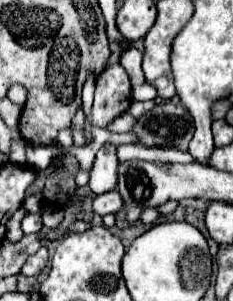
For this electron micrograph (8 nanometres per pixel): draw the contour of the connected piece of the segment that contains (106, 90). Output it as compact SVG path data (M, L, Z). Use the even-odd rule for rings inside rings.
M120 61L106 65L106 71L102 71L96 79L94 105L84 125L86 145L92 143L92 127L108 127L112 119L128 111L130 103L132 103L130 75L120 65Z

